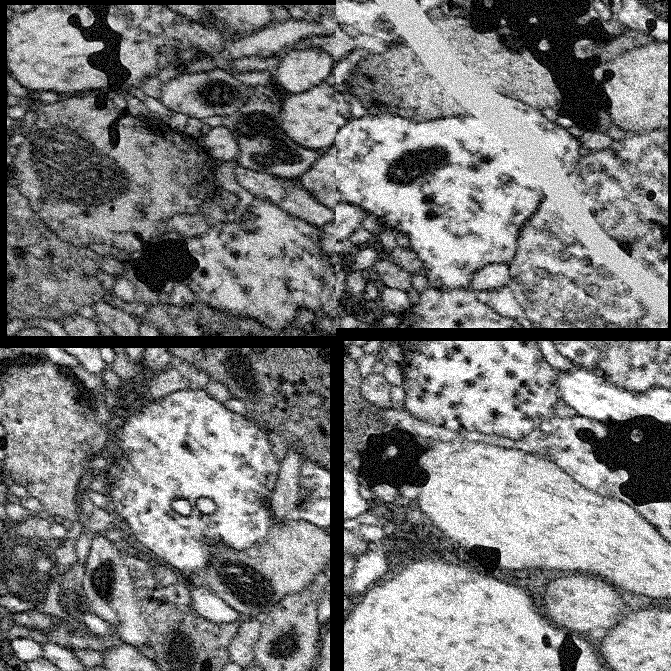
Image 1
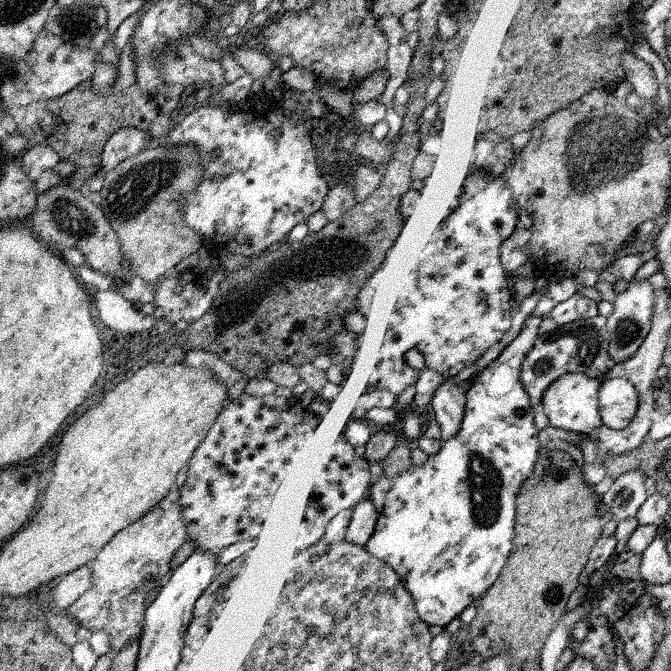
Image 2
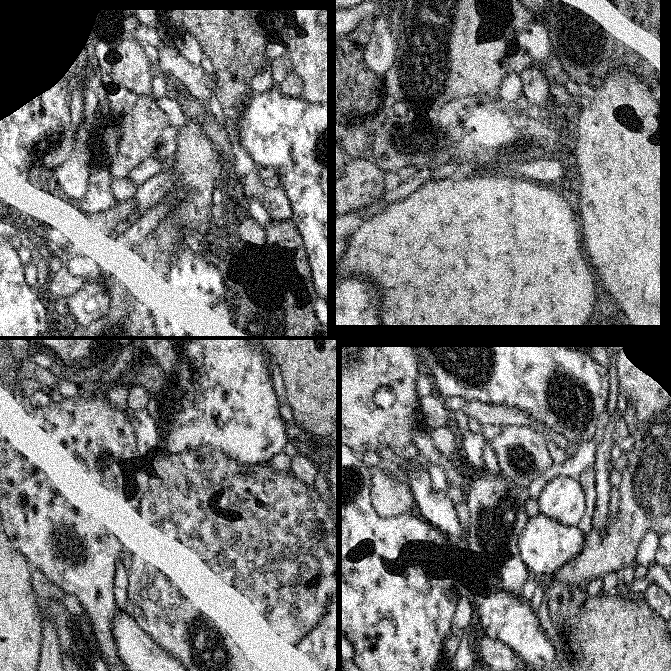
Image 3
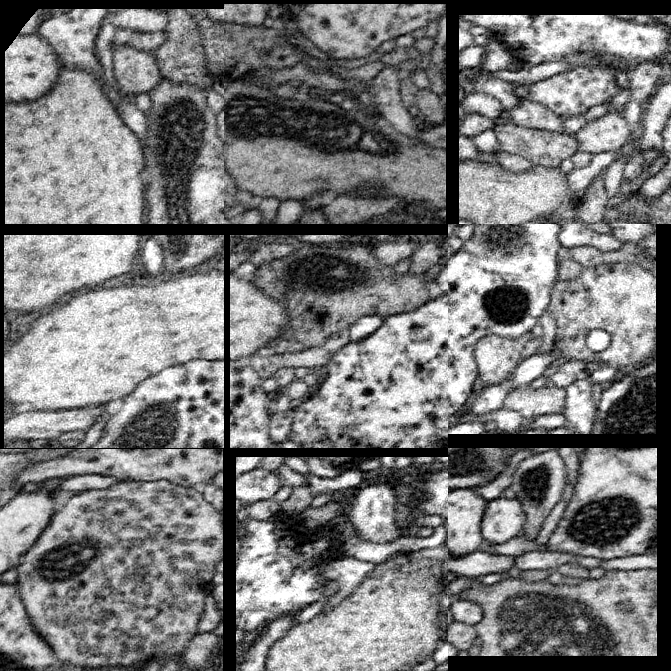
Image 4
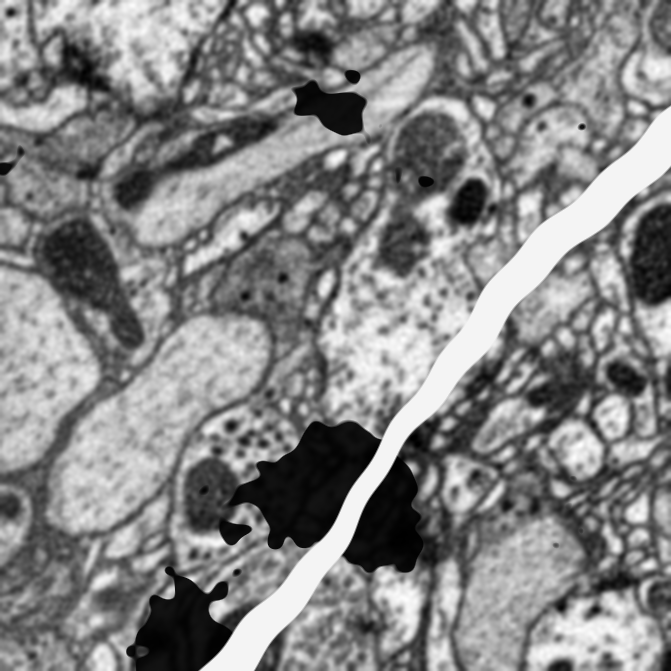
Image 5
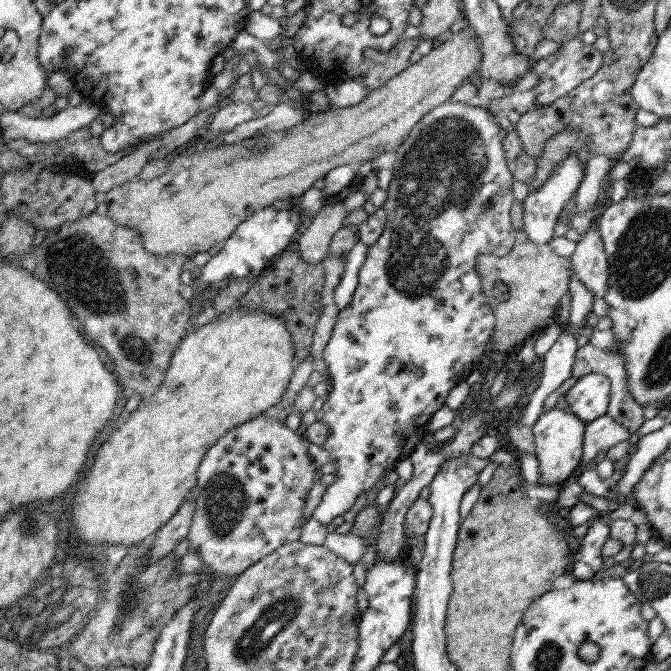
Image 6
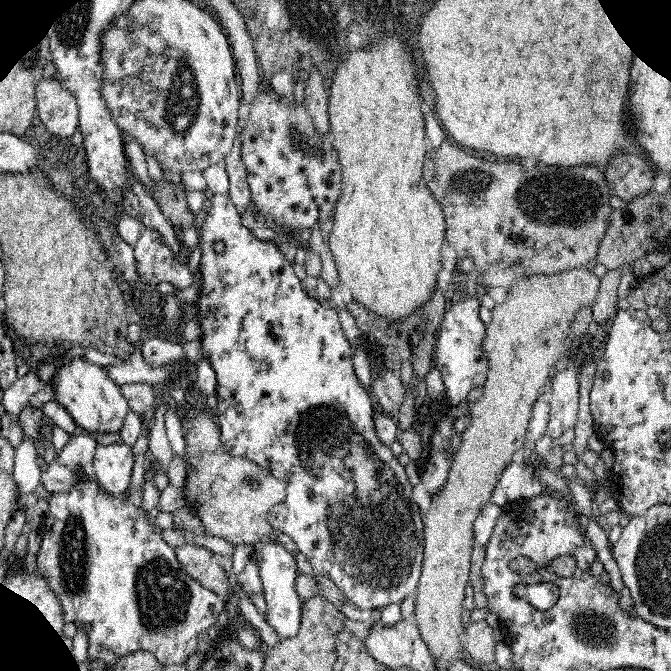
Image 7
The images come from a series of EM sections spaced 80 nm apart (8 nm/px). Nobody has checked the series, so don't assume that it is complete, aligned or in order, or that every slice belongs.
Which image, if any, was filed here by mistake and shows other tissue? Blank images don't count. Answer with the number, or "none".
none

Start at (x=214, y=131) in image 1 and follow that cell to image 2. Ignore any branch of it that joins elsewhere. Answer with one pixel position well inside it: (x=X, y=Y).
(x=578, y=308)

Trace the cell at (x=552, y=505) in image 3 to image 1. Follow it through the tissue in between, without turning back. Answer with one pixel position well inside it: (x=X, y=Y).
(x=303, y=67)

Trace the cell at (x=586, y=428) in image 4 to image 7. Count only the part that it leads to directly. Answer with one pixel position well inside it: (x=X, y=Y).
(x=202, y=565)

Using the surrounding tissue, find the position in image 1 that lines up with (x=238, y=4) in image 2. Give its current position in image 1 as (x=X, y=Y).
(x=37, y=532)

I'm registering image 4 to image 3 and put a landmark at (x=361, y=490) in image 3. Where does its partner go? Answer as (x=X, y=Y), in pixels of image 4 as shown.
(x=503, y=322)

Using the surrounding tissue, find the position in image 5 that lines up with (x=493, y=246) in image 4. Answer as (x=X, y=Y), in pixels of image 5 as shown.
(x=423, y=163)

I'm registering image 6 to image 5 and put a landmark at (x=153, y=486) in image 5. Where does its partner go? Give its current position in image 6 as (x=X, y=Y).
(x=171, y=502)

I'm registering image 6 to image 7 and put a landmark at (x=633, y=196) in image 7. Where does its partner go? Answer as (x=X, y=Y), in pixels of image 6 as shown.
(x=24, y=232)

